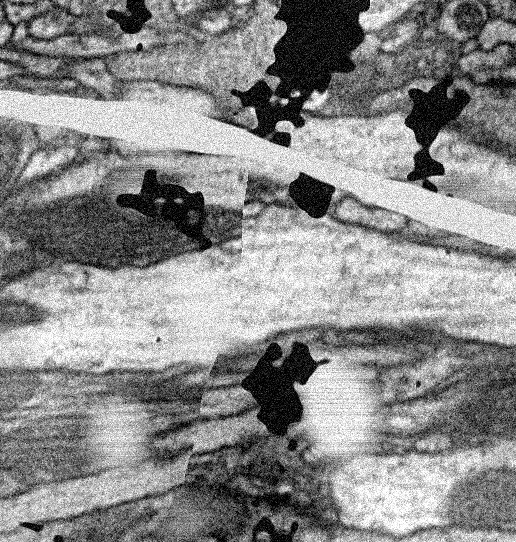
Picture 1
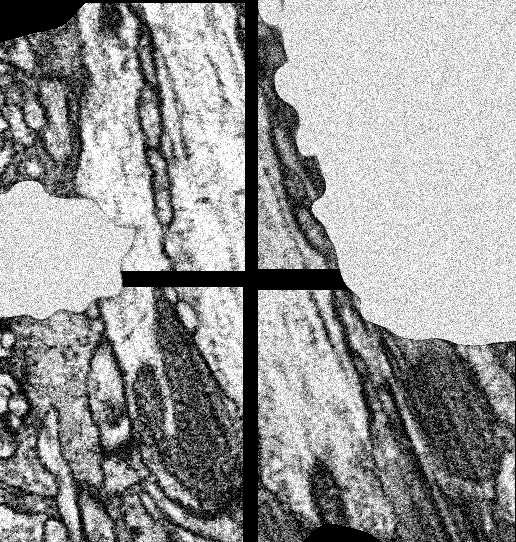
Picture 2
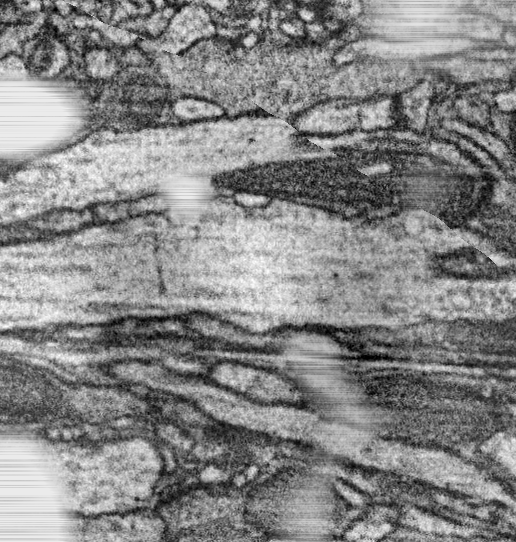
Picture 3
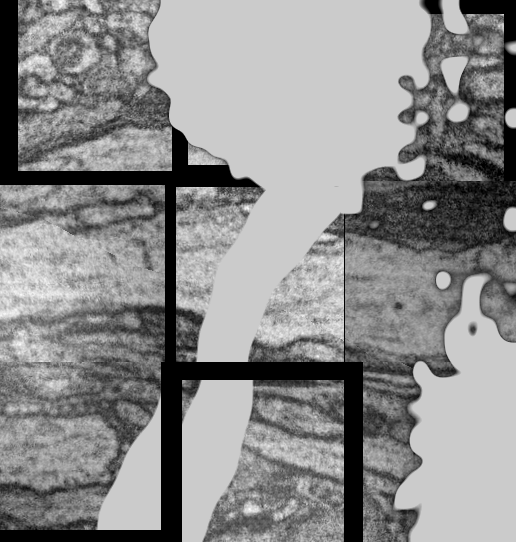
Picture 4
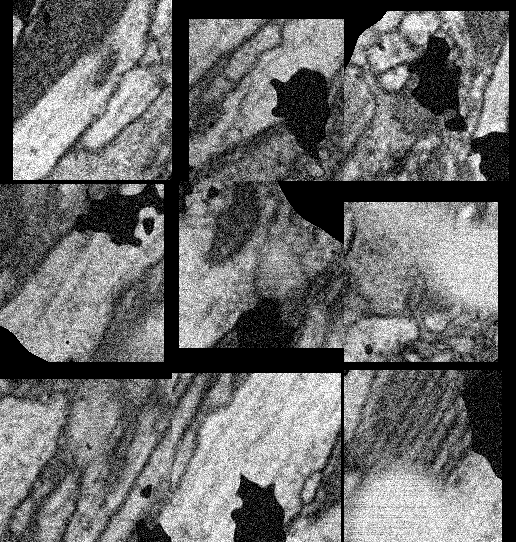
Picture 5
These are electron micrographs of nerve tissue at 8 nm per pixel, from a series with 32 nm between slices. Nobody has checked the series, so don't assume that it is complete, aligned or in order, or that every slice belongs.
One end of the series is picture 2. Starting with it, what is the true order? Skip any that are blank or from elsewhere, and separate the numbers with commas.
2, 3, 4, 1, 5

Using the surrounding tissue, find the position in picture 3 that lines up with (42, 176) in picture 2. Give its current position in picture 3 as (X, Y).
(85, 99)

